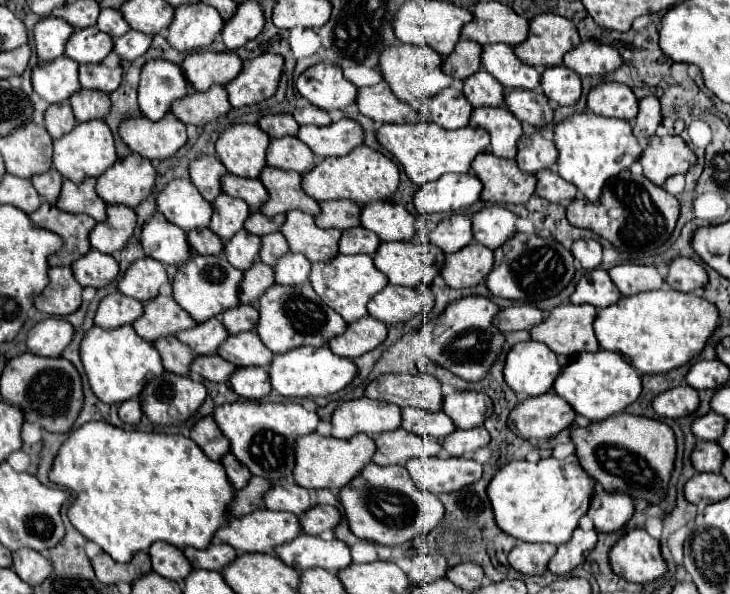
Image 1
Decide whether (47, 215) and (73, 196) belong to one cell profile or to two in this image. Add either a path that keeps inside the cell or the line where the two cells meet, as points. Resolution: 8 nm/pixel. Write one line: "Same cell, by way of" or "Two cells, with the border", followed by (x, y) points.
Two cells, with the border (56, 205), (56, 208), (59, 208), (60, 210), (62, 210), (62, 212), (85, 214), (91, 216), (94, 220), (96, 220), (97, 223)

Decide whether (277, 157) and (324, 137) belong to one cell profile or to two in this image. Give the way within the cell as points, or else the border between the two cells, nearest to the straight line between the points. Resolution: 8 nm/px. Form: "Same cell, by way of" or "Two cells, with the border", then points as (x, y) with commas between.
Two cells, with the border (297, 137), (319, 159)

